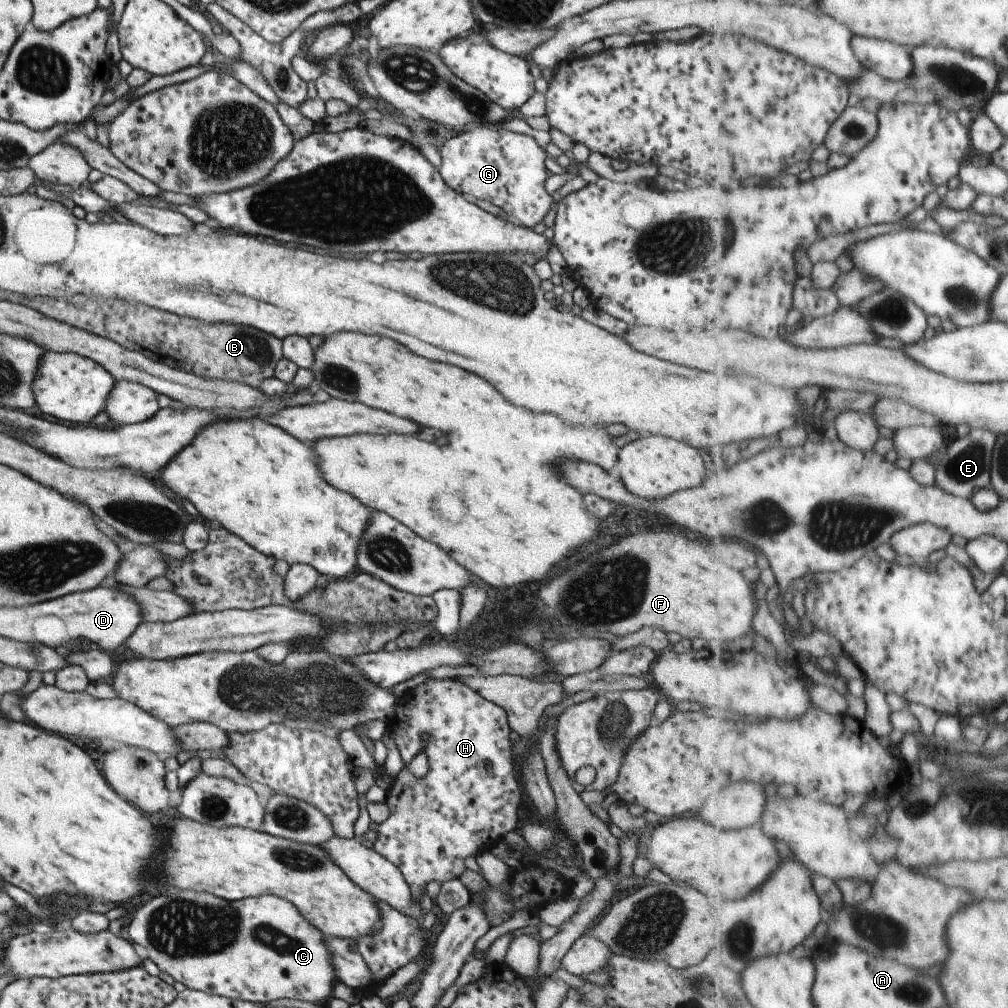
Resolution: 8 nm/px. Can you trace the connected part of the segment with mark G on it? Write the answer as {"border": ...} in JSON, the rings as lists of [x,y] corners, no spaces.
{"border":[[[479,125],[467,132],[457,132],[439,148],[441,158],[438,172],[441,179],[453,192],[469,194],[475,199],[482,199],[500,208],[512,220],[523,227],[531,228],[552,213],[551,196],[545,192],[543,184],[549,173],[545,169],[546,152],[527,134],[516,134],[509,130],[489,130]]]}

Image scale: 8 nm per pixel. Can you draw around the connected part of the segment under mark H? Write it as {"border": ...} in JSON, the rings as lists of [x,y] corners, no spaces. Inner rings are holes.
{"border":[[[427,678],[425,682],[417,684],[417,687],[410,692],[404,694],[398,699],[397,704],[395,704],[395,710],[391,716],[385,718],[385,725],[388,727],[388,732],[393,736],[393,742],[395,743],[395,748],[401,756],[401,761],[404,767],[401,769],[400,774],[394,778],[394,781],[387,788],[385,806],[389,810],[389,816],[384,822],[379,824],[377,828],[377,838],[373,842],[372,850],[375,850],[380,856],[383,856],[385,860],[389,860],[391,864],[399,870],[401,877],[409,890],[411,890],[411,896],[419,902],[421,896],[423,896],[423,890],[427,886],[428,882],[438,882],[443,883],[447,880],[453,880],[453,878],[458,878],[461,872],[464,872],[465,858],[469,856],[475,857],[481,848],[491,848],[496,845],[505,832],[509,830],[516,830],[519,826],[519,815],[521,807],[521,786],[518,783],[516,774],[514,773],[514,766],[512,765],[512,751],[511,746],[513,742],[513,733],[509,730],[507,726],[507,718],[505,718],[505,712],[493,704],[481,697],[477,692],[473,692],[469,686],[461,684],[459,680],[441,678],[441,680],[435,680],[435,678]],[[425,734],[425,740],[419,740],[419,736]],[[418,752],[423,752],[427,758],[428,769],[425,775],[421,778],[414,777],[411,772],[407,769],[406,765],[414,758]]]}

